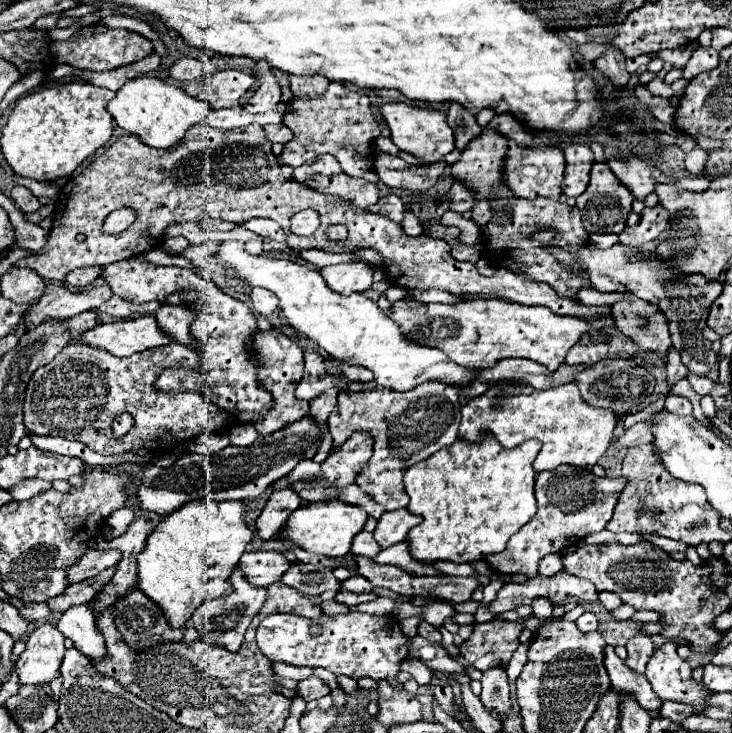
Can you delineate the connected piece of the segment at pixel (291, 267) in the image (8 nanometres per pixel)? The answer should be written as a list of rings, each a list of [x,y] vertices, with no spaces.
[[[238,240],[218,242],[218,252],[214,256],[218,264],[226,268],[226,276],[238,278],[252,288],[260,286],[272,290],[280,298],[284,318],[296,332],[306,334],[338,360],[372,370],[376,382],[384,388],[406,392],[428,380],[438,380],[444,384],[468,384],[474,378],[474,372],[450,362],[442,350],[410,342],[404,334],[400,334],[398,324],[386,318],[376,302],[364,294],[356,292],[342,296],[330,290],[322,274],[306,264],[282,258],[252,256],[244,250],[244,242]]]

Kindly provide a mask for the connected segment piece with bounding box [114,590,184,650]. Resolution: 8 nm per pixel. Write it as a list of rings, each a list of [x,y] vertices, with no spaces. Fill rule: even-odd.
[[[132,590],[124,600],[120,600],[114,616],[118,630],[134,650],[144,650],[156,642],[182,640],[184,636],[184,628],[172,628],[160,606],[144,596],[142,590]]]

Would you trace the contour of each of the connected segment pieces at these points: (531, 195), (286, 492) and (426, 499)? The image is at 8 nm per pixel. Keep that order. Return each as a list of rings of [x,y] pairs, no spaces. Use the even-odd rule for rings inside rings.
[[[510,144],[508,154],[504,156],[504,170],[502,170],[502,178],[504,184],[508,186],[508,190],[512,190],[512,194],[516,194],[516,198],[526,198],[526,200],[534,200],[534,198],[552,198],[558,200],[562,194],[562,180],[564,180],[564,154],[558,146],[538,146],[538,148],[520,148],[516,144]]]
[[[292,486],[284,488],[284,490],[274,490],[272,496],[268,498],[264,510],[260,512],[258,520],[256,520],[256,528],[258,528],[258,536],[262,540],[270,540],[276,536],[276,532],[284,526],[284,520],[288,520],[288,516],[300,506],[300,496],[296,494],[296,490],[292,490]]]
[[[458,438],[452,446],[446,446],[408,468],[404,474],[406,492],[410,496],[408,510],[412,514],[422,516],[424,520],[408,532],[408,544],[412,558],[420,562],[434,560],[452,560],[456,564],[482,560],[486,554],[502,552],[512,534],[516,534],[534,514],[536,514],[536,498],[534,498],[534,478],[536,472],[532,462],[540,452],[540,442],[528,440],[516,446],[516,450],[504,450],[496,438],[480,438],[480,442],[464,442]]]

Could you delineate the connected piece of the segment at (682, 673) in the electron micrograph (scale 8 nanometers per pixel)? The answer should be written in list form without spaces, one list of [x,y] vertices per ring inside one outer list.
[[[672,640],[654,650],[646,666],[646,678],[660,700],[688,704],[694,708],[696,716],[702,714],[706,698],[714,694],[702,682],[692,678],[688,660],[678,656],[676,642]]]

